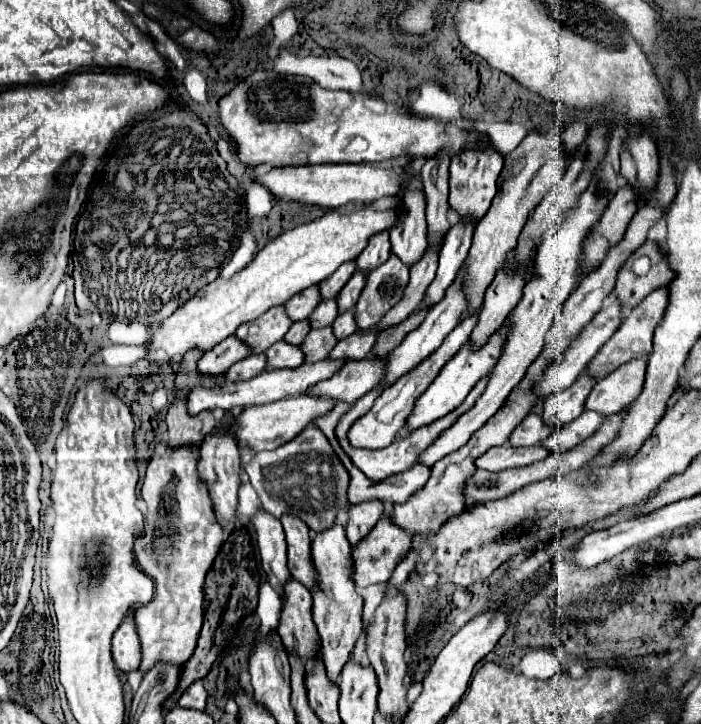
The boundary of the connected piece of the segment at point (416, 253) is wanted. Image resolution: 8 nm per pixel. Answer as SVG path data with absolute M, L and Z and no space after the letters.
M416 190L416 194L404 194L402 204L408 210L408 222L404 226L396 226L390 234L392 254L398 256L408 268L412 268L424 256L428 240L424 238L424 192Z

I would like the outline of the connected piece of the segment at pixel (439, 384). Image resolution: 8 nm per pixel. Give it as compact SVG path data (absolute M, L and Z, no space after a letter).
M506 326L502 330L498 330L490 340L486 350L470 350L468 344L464 344L464 348L456 354L456 358L452 358L448 362L448 366L444 366L444 370L440 370L438 378L428 386L428 390L416 400L416 406L412 408L412 412L406 418L404 424L404 432L412 432L420 426L432 424L434 420L446 416L448 412L452 412L456 406L462 404L462 400L468 396L468 392L472 390L472 386L476 384L476 380L480 380L482 376L488 376L488 370L492 370L492 362L496 362L496 358L500 356L500 346L504 344L504 334L506 334Z

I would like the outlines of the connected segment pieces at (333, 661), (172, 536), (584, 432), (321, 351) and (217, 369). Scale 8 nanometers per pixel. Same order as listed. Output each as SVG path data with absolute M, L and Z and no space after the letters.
M334 520L334 524L318 534L312 536L310 542L312 552L312 564L316 570L318 588L312 590L312 620L316 624L320 644L322 644L322 658L328 672L328 678L332 682L338 680L344 662L350 658L350 652L362 632L362 596L356 594L354 582L352 582L352 558L350 558L350 542L346 538L344 526L340 520Z
M176 450L176 454L164 452L160 458L154 456L142 484L142 500L148 506L144 522L146 534L136 540L134 554L140 568L154 580L154 598L134 614L142 642L142 674L160 660L176 664L188 662L202 630L202 586L224 542L224 532L212 514L208 488L196 474L198 458L200 454L194 456L190 450Z
M584 410L576 420L572 420L570 424L558 428L552 432L552 436L548 436L544 442L540 442L540 446L544 446L546 450L558 454L558 452L568 452L572 450L576 444L580 444L582 440L590 438L596 428L600 426L600 422L604 422L602 414L596 412L588 412Z
M320 328L310 330L310 334L300 344L300 350L304 352L304 362L314 364L320 360L326 360L328 352L336 346L336 338L332 338L332 328Z
M230 336L224 342L220 342L214 350L202 354L202 358L196 364L196 372L204 378L214 378L224 374L228 366L240 362L246 356L248 356L248 346L244 346L244 342L236 342L234 336Z

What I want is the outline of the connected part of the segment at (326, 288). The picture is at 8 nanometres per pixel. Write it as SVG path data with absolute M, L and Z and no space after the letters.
M348 262L344 266L340 266L340 270L336 270L336 274L332 274L328 280L324 280L324 282L318 284L318 292L320 292L322 300L330 300L330 298L338 296L338 292L344 288L344 284L354 274L354 264L356 262Z

